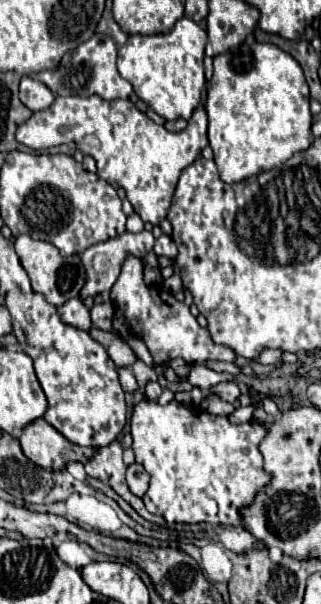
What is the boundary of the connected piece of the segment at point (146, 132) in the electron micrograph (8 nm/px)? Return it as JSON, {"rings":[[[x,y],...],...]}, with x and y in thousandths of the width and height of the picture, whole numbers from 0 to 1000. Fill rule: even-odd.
{"rings":[[[308,157],[178,159],[159,177],[103,187],[53,214],[53,233],[109,250],[234,237],[259,257],[283,257],[302,267],[302,290],[315,296],[352,310],[389,313],[396,329],[445,366],[495,373],[520,359],[564,283],[595,273],[651,237],[645,187],[614,180],[589,197],[589,207],[570,217],[539,220],[508,207],[477,204],[402,164],[327,167]]]}

